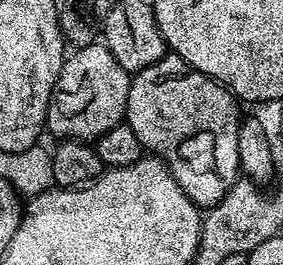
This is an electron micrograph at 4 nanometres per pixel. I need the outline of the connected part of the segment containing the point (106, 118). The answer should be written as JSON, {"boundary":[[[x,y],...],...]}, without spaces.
{"boundary":[[[102,44],[80,46],[71,53],[64,57],[63,67],[55,81],[55,87],[47,105],[45,126],[48,131],[52,130],[57,136],[56,139],[59,140],[94,140],[126,119],[132,75],[125,68],[121,68],[117,60],[113,60],[113,52],[109,52]]]}

